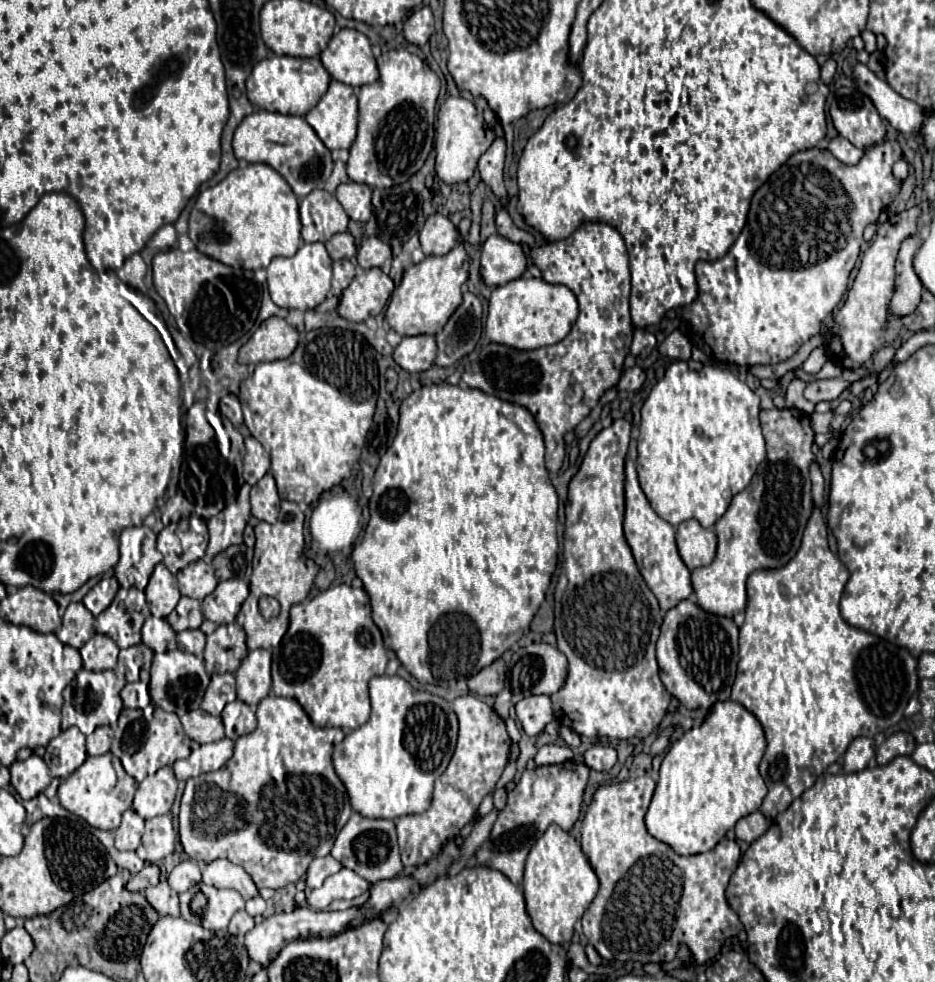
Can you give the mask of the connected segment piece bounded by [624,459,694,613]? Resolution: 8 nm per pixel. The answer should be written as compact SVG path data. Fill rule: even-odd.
M626 461L626 517L624 517L624 537L634 553L636 565L646 581L646 585L650 587L650 591L656 595L656 599L660 601L660 609L662 613L670 611L672 607L676 607L680 601L684 601L686 597L692 595L694 587L692 587L692 573L686 567L686 563L682 561L678 547L676 547L676 529L660 519L654 509L650 507L644 491L640 489L638 483L638 475L636 475L636 465L634 461Z

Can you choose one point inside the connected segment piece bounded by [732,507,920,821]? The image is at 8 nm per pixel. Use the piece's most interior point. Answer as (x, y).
(815, 683)

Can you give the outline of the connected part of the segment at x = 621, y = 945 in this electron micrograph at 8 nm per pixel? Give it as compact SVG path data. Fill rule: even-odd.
M642 775L642 777L636 777L632 781L624 781L624 783L616 783L616 785L604 785L600 787L586 813L584 813L584 819L582 819L582 849L590 861L590 865L594 867L598 879L600 879L600 891L598 895L594 897L594 901L590 903L590 907L586 909L584 917L582 917L582 931L586 935L586 939L594 945L594 949L600 953L600 957L604 961L638 961L638 963L666 963L666 961L672 961L676 957L676 951L678 951L678 945L680 943L686 943L688 949L692 951L692 955L696 957L696 965L704 965L708 959L712 959L722 943L728 939L728 937L736 937L740 931L742 931L742 923L738 919L738 915L732 911L728 899L726 899L726 889L728 889L728 883L730 883L730 877L734 875L736 867L738 867L738 861L740 861L740 849L734 841L728 841L728 839L722 839L710 853L700 853L700 855L690 855L690 857L680 857L676 855L666 843L654 839L648 831L646 831L646 825L644 825L644 815L648 811L648 805L652 801L652 793L654 793L654 787L656 787L656 781L650 777L650 775Z

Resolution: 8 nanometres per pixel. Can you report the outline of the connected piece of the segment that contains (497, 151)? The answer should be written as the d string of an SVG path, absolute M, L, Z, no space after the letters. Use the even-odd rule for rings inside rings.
M496 125L496 139L490 145L490 149L480 157L478 161L478 171L482 175L482 181L486 185L490 185L490 189L494 191L494 195L500 199L500 207L506 209L508 207L508 193L502 181L502 167L504 167L504 139L502 139L502 127Z

